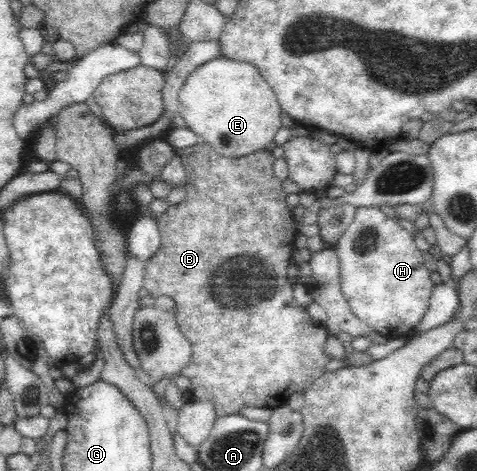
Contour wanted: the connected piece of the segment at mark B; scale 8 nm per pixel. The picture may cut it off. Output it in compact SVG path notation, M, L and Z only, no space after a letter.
M201 141L192 146L176 151L176 157L183 162L185 172L187 172L187 181L184 185L186 196L180 203L170 204L165 213L156 216L161 239L159 251L149 261L145 261L143 287L154 299L160 295L169 295L175 301L172 310L175 320L193 348L191 363L179 375L191 379L191 385L187 392L190 393L189 399L211 400L215 404L217 417L238 414L243 407L273 408L282 406L287 402L289 395L305 391L315 379L324 375L324 368L331 360L331 357L324 351L325 342L329 336L326 326L313 319L306 308L297 303L292 292L293 280L287 276L297 235L295 219L285 202L288 193L283 189L281 179L275 176L273 170L275 157L265 148L244 157L229 158L212 151L209 145Z

